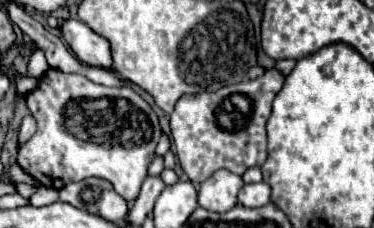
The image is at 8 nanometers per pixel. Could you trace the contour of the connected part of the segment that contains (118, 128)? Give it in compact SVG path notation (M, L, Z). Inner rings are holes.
M47 70L39 86L25 96L31 114L37 120L35 136L19 148L17 164L49 188L63 188L69 182L79 182L89 176L105 178L113 184L117 194L125 200L139 196L141 184L147 178L147 168L155 156L155 146L161 136L161 126L153 108L133 88L107 88L93 84L81 74L65 74L61 70Z

